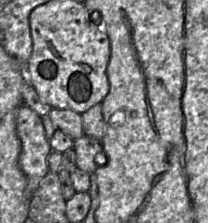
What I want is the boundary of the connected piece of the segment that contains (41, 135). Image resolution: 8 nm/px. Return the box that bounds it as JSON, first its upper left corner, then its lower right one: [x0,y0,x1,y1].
[16,104,51,195]

